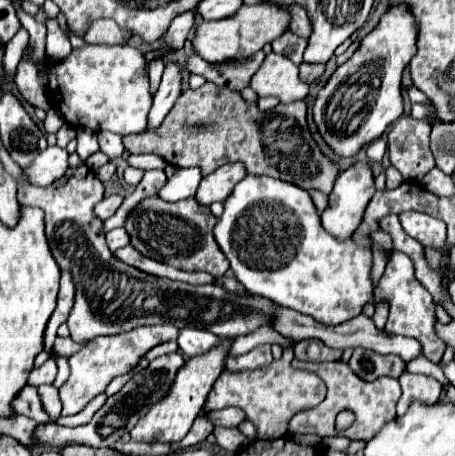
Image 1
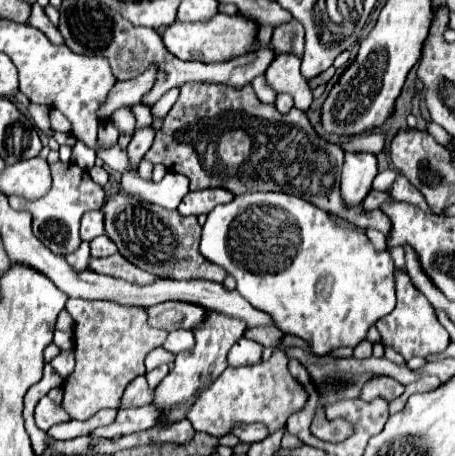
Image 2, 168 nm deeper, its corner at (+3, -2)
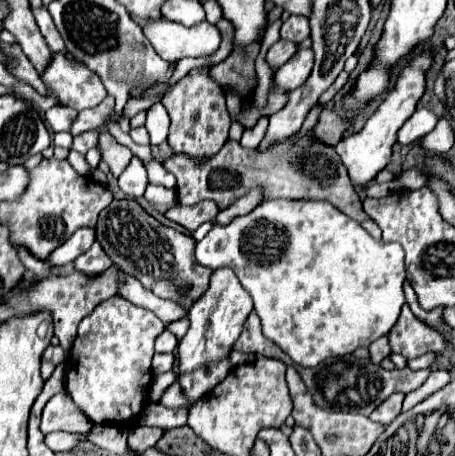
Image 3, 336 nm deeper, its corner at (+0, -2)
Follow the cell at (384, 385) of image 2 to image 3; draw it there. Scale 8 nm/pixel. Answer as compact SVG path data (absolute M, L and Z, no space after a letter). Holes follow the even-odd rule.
M401 392L391 394L387 400L383 400L383 402L373 410L373 414L371 414L369 418L375 420L375 422L381 422L381 424L393 422L393 420L397 418L397 414L401 412L401 402L403 402L403 398L405 398L405 394L401 394Z

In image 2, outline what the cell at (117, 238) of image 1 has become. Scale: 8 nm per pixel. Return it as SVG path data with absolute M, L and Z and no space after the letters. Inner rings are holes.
M104 234L104 236L98 236L98 238L94 238L92 242L90 242L90 254L94 256L94 258L102 258L102 256L112 256L112 254L116 254L118 250L116 250L116 244L112 244L112 240Z

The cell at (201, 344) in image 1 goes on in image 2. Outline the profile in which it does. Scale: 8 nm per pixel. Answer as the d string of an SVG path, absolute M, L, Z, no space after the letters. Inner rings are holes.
M174 330L174 332L168 334L168 338L164 340L162 346L164 346L168 352L178 354L178 352L190 350L190 348L194 346L194 336L192 336L192 332L188 332L188 330Z

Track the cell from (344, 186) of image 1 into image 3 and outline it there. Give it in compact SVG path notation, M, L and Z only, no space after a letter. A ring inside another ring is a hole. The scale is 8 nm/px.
M429 54L413 58L413 62L399 74L399 80L395 84L395 88L387 94L387 98L381 102L377 112L367 120L363 130L357 132L357 134L345 136L337 144L337 152L339 152L341 162L345 164L345 168L349 172L349 178L351 178L353 186L361 186L361 188L367 186L389 164L391 148L397 142L397 132L405 124L405 120L415 112L415 106L425 92L425 74L427 74L429 66L431 66L431 56Z

